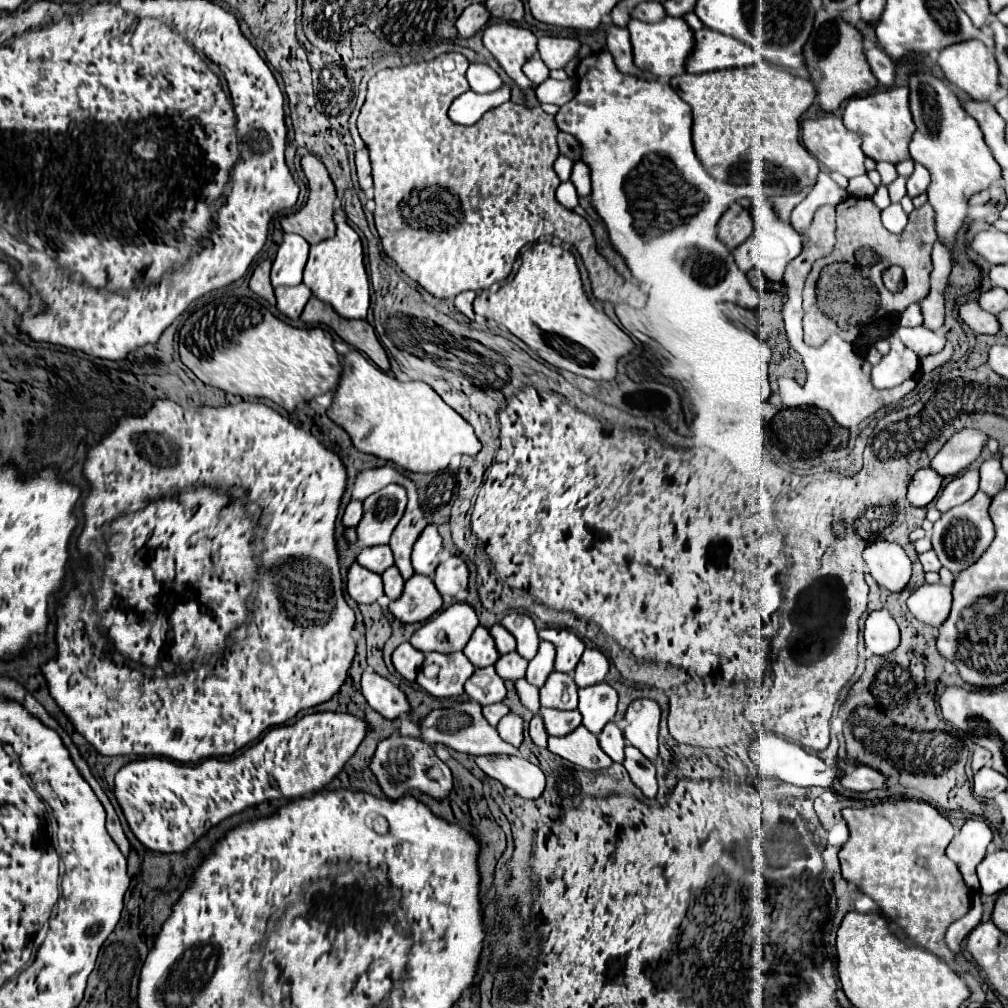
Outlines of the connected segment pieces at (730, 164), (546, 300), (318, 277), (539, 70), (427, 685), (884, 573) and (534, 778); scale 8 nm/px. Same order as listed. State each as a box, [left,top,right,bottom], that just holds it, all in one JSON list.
[[670,61,818,197],[474,243,634,381],[304,221,370,319],[524,57,548,85],[416,651,474,697],[864,541,912,593],[474,755,544,799]]

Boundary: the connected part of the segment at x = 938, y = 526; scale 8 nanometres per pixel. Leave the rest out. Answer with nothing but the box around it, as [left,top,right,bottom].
[932,491,994,575]

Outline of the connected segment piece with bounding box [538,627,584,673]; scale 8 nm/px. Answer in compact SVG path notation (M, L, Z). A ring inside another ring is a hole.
M542 629L538 631L540 639L550 641L556 647L556 659L554 659L554 671L570 673L574 671L576 663L580 661L580 655L584 653L584 643L566 629Z

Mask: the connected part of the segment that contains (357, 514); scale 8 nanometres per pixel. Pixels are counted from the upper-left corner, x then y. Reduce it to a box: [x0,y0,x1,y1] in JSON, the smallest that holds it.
[342,499,362,527]

